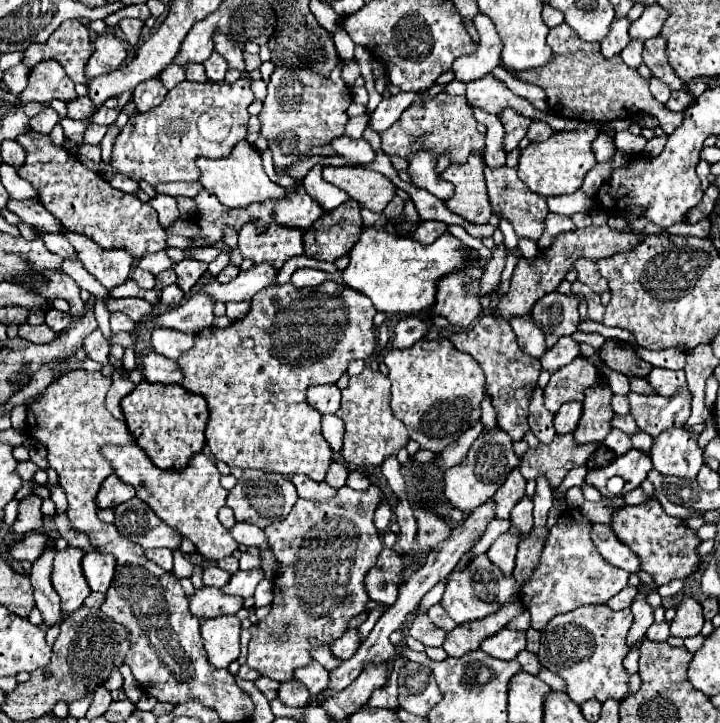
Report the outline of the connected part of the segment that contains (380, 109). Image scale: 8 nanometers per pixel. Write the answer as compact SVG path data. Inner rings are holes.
M425 90L418 92L401 91L398 95L390 95L388 99L382 99L380 105L376 107L376 115L372 115L370 125L372 125L378 133L386 131L388 127L394 125L394 121L400 119L402 111L404 111L408 105L412 105L414 99L423 91Z

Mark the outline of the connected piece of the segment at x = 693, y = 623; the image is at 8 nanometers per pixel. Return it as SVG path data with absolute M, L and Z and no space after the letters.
M682 599L676 607L676 617L670 623L670 631L674 637L692 637L698 635L700 629L704 625L704 617L702 617L702 605L696 599Z

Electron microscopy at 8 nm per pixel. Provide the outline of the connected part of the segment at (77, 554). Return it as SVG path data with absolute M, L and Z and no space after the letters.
M66 547L64 551L56 551L52 563L52 587L60 595L62 611L66 613L74 613L76 609L80 609L84 599L92 593L82 573L82 557L82 549Z

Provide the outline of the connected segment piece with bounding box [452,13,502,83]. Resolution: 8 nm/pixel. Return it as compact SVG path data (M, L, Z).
M478 13L474 17L474 27L480 33L480 43L476 53L464 55L454 61L452 71L456 73L458 81L476 81L488 73L492 73L494 67L500 65L500 53L502 53L502 41L488 17Z

